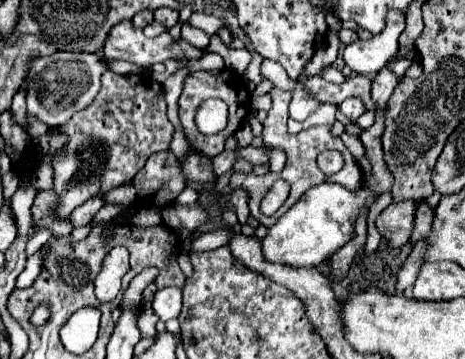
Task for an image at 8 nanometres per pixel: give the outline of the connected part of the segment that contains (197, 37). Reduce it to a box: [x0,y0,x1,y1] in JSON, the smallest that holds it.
[182,23,210,49]

